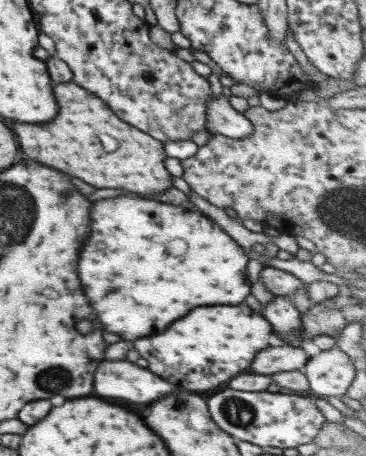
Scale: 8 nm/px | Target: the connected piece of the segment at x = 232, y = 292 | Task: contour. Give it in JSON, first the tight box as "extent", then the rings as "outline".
{"extent":[77,197,249,341],"outline":[[[115,197],[101,199],[95,207],[91,205],[91,233],[81,247],[77,273],[103,329],[117,333],[123,341],[131,341],[161,333],[193,307],[239,305],[249,295],[245,263],[247,256],[242,247],[203,212],[139,197]]]}

